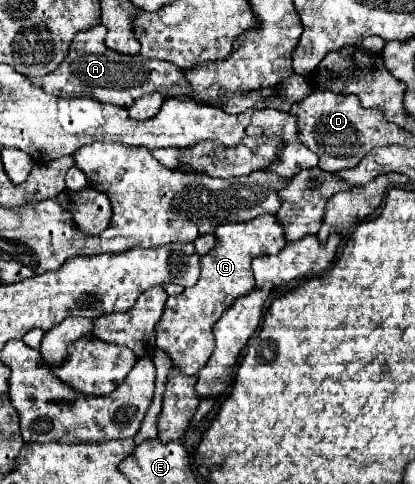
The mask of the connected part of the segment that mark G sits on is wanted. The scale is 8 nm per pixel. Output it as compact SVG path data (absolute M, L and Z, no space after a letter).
M258 215L244 223L224 223L216 229L216 247L200 257L200 279L194 287L184 289L180 295L172 295L166 301L160 323L156 325L156 347L164 349L176 367L186 375L196 375L210 359L214 351L212 327L220 315L232 307L232 303L254 289L254 275L250 261L266 253L278 253L286 241L276 215Z

